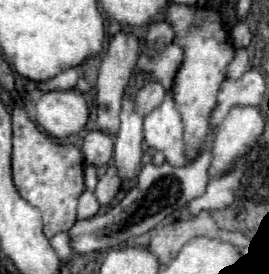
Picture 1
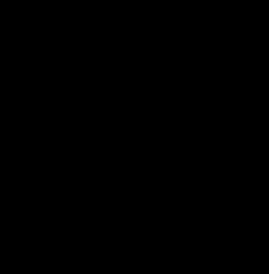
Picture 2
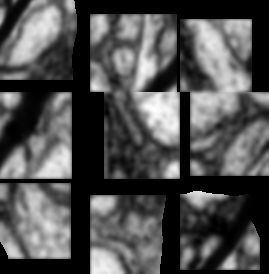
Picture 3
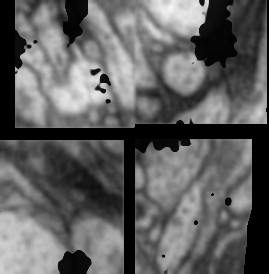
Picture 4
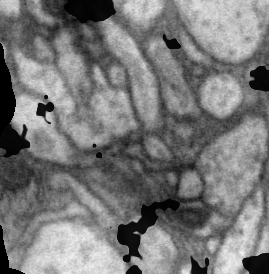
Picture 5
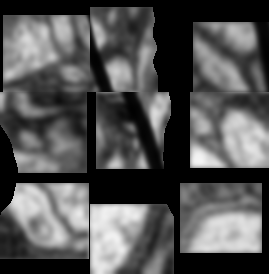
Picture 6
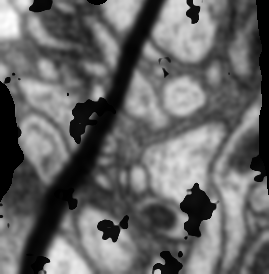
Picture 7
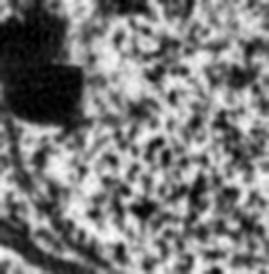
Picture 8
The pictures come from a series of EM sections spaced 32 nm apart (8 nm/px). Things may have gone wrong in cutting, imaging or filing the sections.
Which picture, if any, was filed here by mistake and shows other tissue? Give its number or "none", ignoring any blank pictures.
8

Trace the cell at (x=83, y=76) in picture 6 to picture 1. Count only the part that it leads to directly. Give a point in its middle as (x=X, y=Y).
(x=107, y=189)

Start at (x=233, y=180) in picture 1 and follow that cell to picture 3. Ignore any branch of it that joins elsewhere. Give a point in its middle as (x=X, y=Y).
(x=102, y=202)

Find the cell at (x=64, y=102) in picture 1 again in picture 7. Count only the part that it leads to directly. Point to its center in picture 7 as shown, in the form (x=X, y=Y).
(x=184, y=96)

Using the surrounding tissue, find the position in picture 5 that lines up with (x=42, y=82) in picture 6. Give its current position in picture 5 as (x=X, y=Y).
(x=127, y=150)

